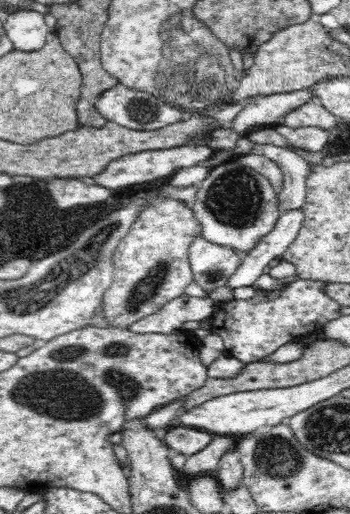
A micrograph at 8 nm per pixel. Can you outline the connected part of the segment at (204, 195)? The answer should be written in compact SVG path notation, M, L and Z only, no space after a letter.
M233 159L210 168L207 178L199 183L191 207L203 227L202 235L209 242L247 253L267 232L273 230L281 213L269 179Z

